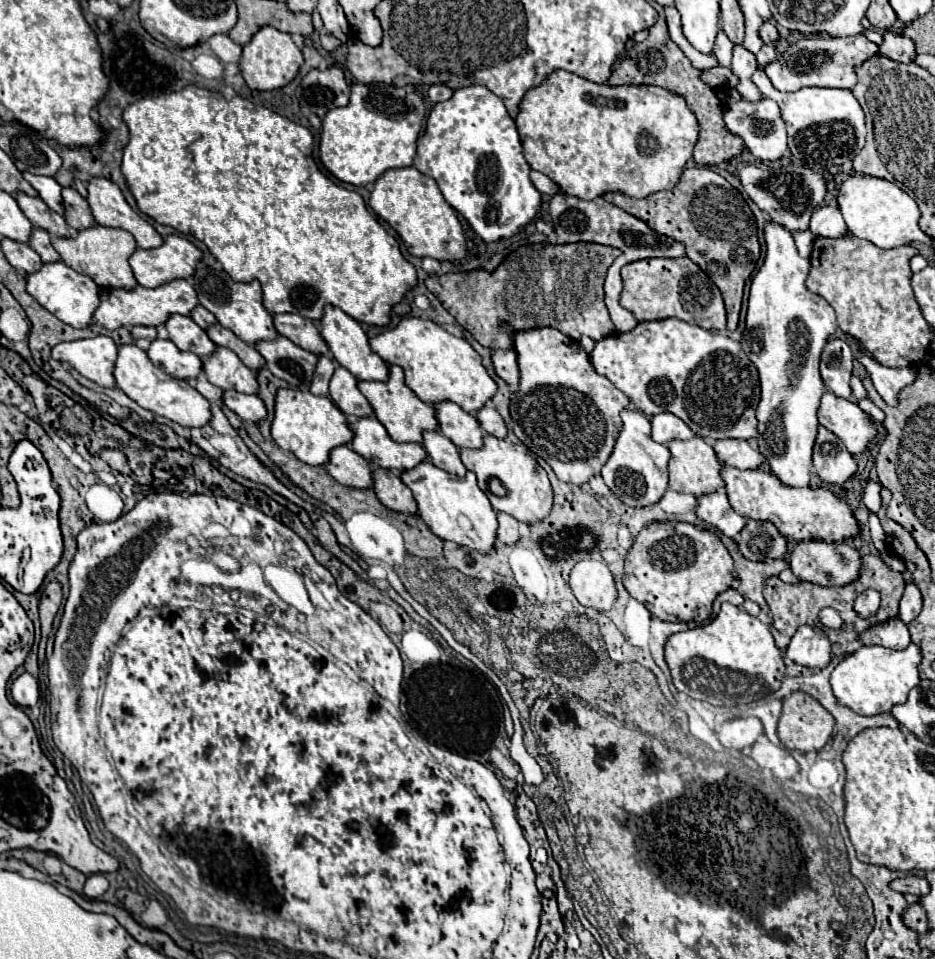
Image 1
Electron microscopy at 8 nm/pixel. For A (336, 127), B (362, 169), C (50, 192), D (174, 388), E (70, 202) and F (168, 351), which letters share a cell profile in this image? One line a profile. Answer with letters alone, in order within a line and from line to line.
A B
C
D
E
F

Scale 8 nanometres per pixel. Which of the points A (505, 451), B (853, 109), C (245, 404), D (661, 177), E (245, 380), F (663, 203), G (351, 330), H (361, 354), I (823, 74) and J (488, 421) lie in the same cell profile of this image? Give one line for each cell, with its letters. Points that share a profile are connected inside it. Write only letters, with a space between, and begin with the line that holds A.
A
B
C
D
E
F
G H
I
J

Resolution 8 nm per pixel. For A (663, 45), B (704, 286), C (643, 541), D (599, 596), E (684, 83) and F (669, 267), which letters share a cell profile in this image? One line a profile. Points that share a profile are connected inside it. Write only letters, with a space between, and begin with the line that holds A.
A E
B F
C
D

